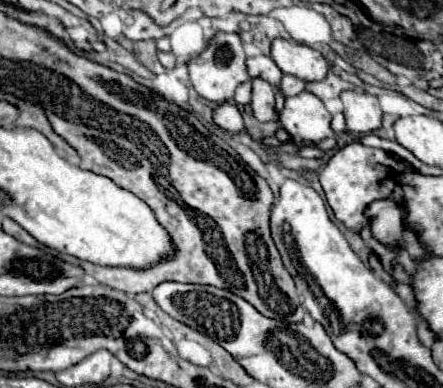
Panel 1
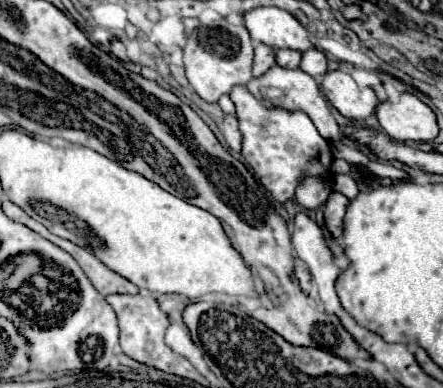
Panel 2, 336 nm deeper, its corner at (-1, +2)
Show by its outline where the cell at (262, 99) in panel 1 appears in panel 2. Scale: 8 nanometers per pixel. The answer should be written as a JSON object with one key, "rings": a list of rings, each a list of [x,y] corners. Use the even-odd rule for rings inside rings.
{"rings":[[[259,43],[255,47],[255,61],[253,61],[253,77],[261,77],[275,65],[275,51],[269,45]]]}

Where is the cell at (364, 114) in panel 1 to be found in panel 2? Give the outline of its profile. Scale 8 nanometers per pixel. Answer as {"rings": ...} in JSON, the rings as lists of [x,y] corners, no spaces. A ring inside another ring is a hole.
{"rings":[[[337,69],[327,71],[323,75],[321,89],[327,97],[327,101],[347,119],[351,121],[365,121],[369,119],[377,109],[377,95],[373,89],[359,89],[355,79]]]}

